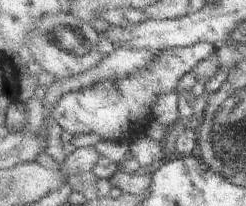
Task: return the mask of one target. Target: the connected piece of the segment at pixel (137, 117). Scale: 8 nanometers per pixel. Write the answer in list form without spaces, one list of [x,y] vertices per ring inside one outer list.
[[[200,42],[193,46],[155,51],[155,58],[149,63],[147,70],[138,72],[127,78],[106,80],[105,82],[82,88],[80,91],[75,91],[78,93],[76,99],[66,99],[66,97],[72,95],[72,92],[67,93],[59,100],[57,108],[55,109],[54,118],[65,131],[70,132],[73,135],[78,133],[92,135],[92,133],[96,133],[101,136],[102,140],[124,140],[130,145],[134,140],[137,140],[136,136],[138,136],[138,140],[140,140],[147,135],[146,131],[148,131],[148,127],[150,127],[152,120],[155,119],[154,107],[156,107],[160,95],[177,92],[178,87],[180,87],[180,81],[186,77],[186,73],[190,73],[190,71],[194,72],[201,61],[207,60],[214,52],[216,52],[217,47],[217,45],[210,42]]]

